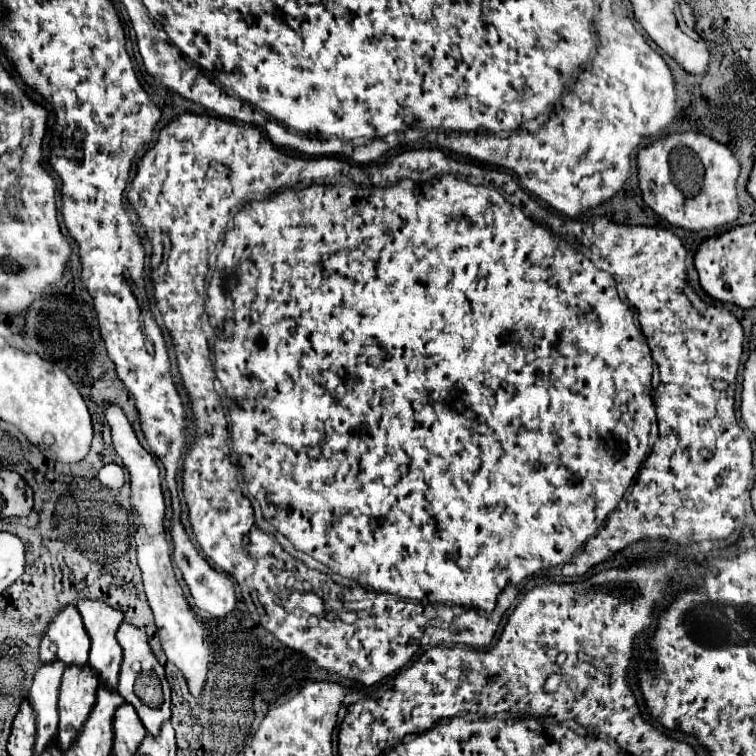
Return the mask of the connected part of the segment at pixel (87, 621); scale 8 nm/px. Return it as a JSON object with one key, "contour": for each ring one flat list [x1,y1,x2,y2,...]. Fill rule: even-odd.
{"contour":[[91,600,77,602,77,610,91,638,89,666,97,672,99,682,107,690,115,690,123,658,121,646,115,638,115,630,119,630,123,614,119,610,113,610,105,602,91,602]]}

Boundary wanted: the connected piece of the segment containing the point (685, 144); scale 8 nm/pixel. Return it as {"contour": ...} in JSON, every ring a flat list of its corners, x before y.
{"contour":[[683,132,661,138,639,152,637,166,645,204,671,226,691,232,717,230,733,224,741,214,735,188,741,166,725,144,709,136]]}

